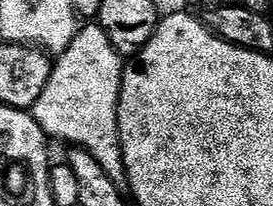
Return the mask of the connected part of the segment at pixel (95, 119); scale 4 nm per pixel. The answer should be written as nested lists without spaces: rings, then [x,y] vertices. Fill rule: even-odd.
[[[86,23],[79,28],[78,34],[72,39],[72,43],[57,54],[53,62],[54,70],[48,79],[48,87],[36,99],[32,110],[36,123],[45,131],[47,138],[59,137],[67,141],[67,146],[86,149],[108,171],[108,179],[122,187],[127,184],[126,168],[122,158],[122,144],[118,134],[118,100],[124,91],[124,58],[121,53],[112,47],[108,35],[104,35],[102,26],[97,23]]]

